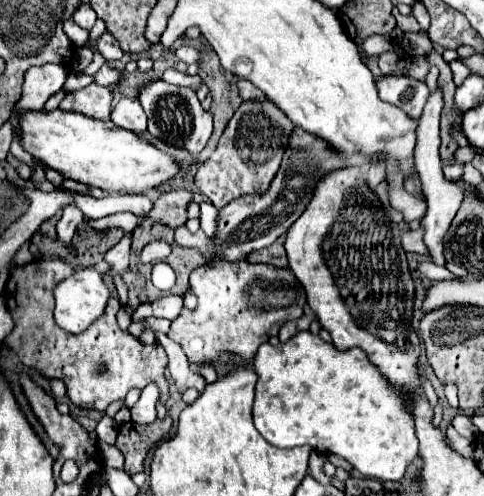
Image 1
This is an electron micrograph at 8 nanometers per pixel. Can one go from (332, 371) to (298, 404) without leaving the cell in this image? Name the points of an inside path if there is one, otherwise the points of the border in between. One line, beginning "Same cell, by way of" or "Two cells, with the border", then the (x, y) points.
Same cell, by way of (301, 376)

